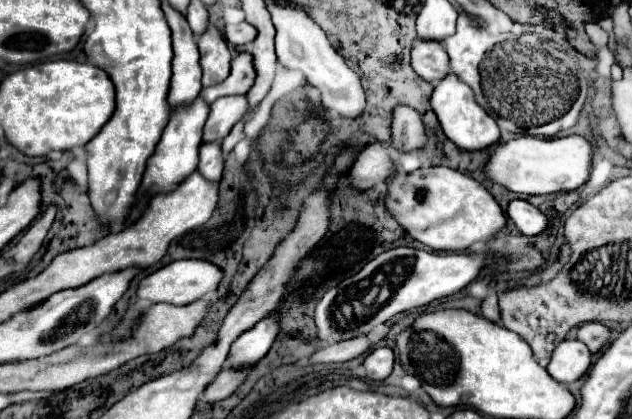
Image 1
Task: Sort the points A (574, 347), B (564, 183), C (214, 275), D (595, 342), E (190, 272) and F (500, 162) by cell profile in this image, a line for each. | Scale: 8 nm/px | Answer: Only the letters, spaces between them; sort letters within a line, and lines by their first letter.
A
B F
C E
D

